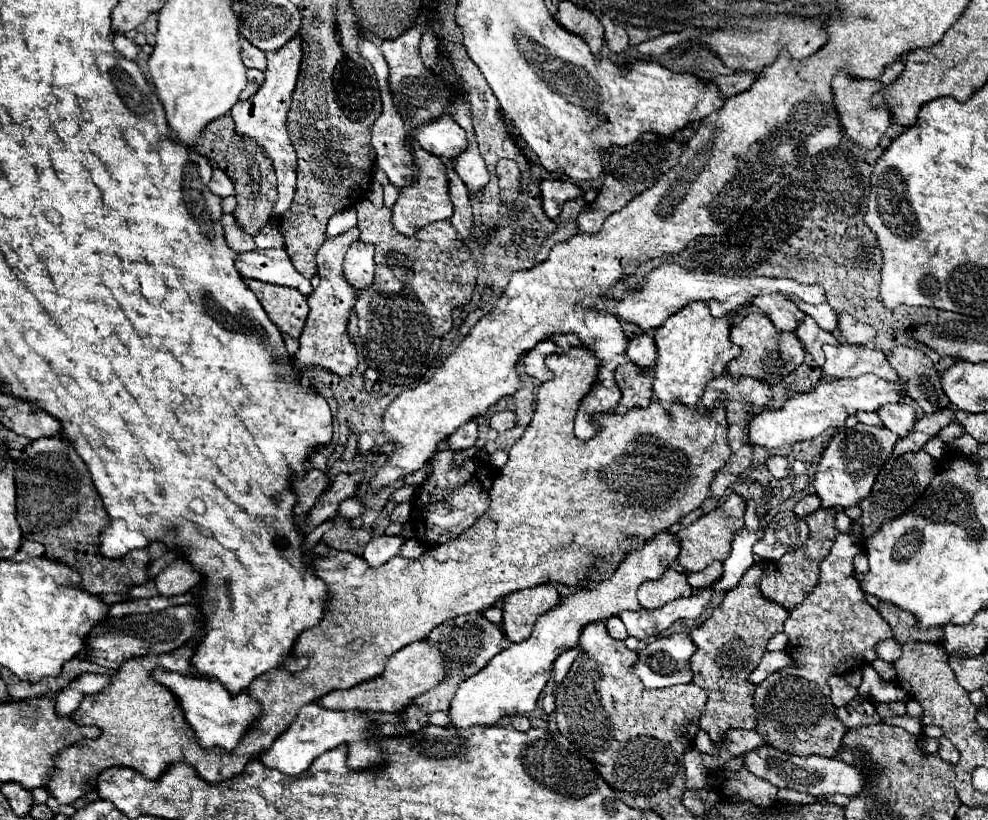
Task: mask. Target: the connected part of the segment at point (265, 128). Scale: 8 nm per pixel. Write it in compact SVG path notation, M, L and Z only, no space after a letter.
M293 38L291 42L287 42L283 48L267 52L267 72L265 72L265 82L261 84L261 88L247 100L237 102L231 108L231 116L235 120L235 128L239 134L247 134L251 138L255 138L263 150L269 154L269 158L273 160L273 168L277 174L277 192L279 198L275 202L273 208L273 216L279 218L283 216L293 200L295 194L295 168L297 168L297 156L295 156L295 148L289 140L287 128L285 128L285 120L287 120L287 112L289 112L291 104L291 94L297 82L297 74L299 74L299 64L301 64L301 40Z

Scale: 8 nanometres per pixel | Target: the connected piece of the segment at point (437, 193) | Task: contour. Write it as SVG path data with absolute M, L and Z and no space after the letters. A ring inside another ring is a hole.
M411 140L411 150L415 152L415 164L419 164L419 180L417 180L417 184L413 184L411 188L405 188L405 192L401 192L393 206L395 230L405 236L413 236L423 226L437 222L437 220L447 220L453 214L453 204L447 194L449 182L447 182L447 172L445 172L443 160L437 156L431 156L429 152L423 152L423 148L419 148L419 144L415 144L415 140Z

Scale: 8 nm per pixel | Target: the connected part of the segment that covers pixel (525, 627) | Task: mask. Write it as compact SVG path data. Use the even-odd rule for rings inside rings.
M541 584L527 588L527 592L515 592L503 600L503 632L511 642L523 642L533 632L533 624L539 614L559 606L559 592L553 584Z

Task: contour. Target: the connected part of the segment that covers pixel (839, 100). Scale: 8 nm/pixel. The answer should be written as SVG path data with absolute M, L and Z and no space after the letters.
M899 60L899 64L891 64L891 68L887 68L887 72L883 72L883 80L851 80L845 72L839 72L833 80L831 80L831 90L833 90L833 104L835 104L835 112L839 118L839 126L843 128L843 136L849 138L851 142L855 142L857 146L865 148L865 150L873 150L879 144L879 138L887 132L891 118L889 112L885 108L873 108L871 98L875 92L879 92L883 86L895 82L895 78L903 72L905 64L903 60Z

